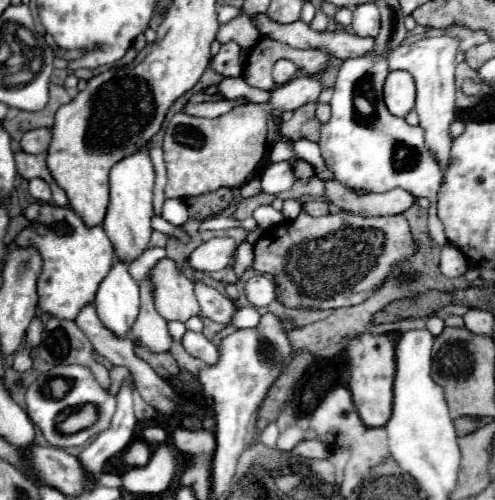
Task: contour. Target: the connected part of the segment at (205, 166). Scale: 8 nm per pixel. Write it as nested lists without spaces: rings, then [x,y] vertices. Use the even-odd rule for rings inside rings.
[[[295,77],[285,85],[279,85],[271,93],[269,101],[247,103],[215,119],[175,113],[165,129],[163,139],[167,165],[165,197],[187,199],[217,191],[219,187],[241,187],[265,155],[267,119],[273,117],[273,111],[293,111],[309,101],[317,101],[321,89],[323,87],[315,77]]]

